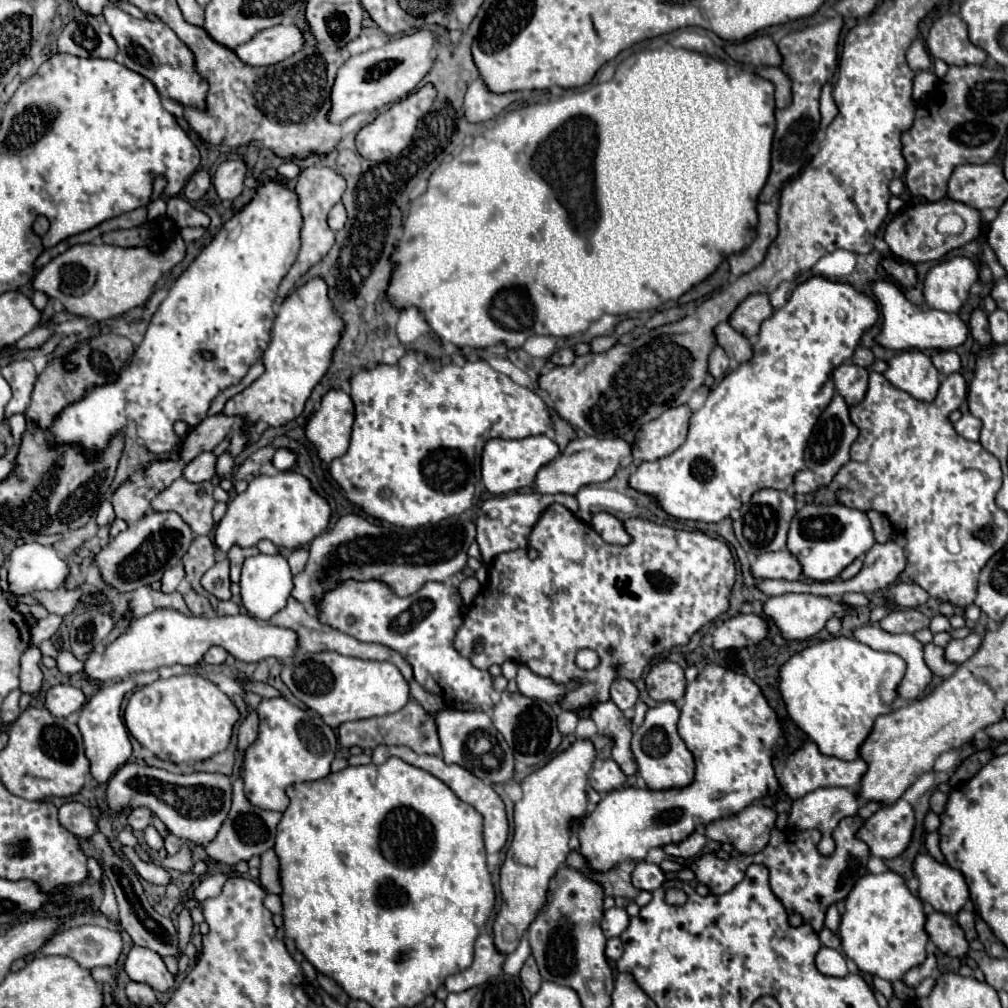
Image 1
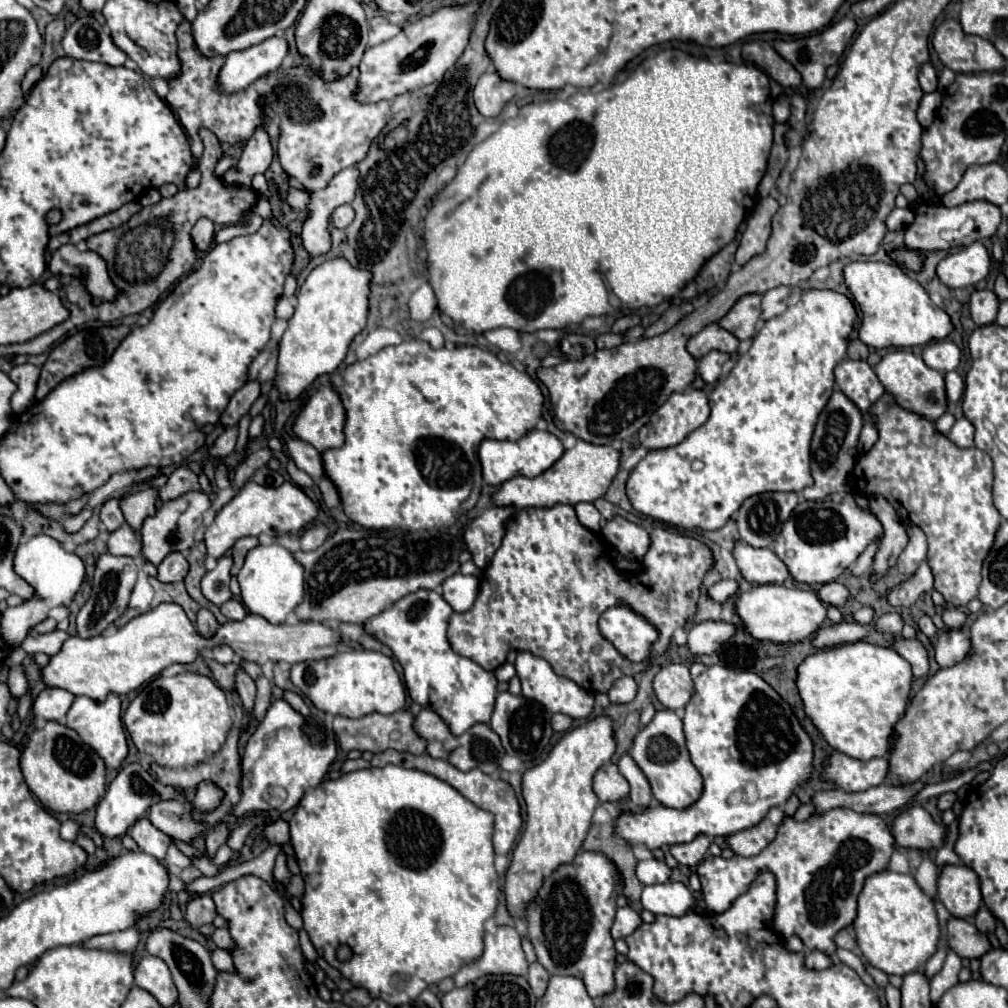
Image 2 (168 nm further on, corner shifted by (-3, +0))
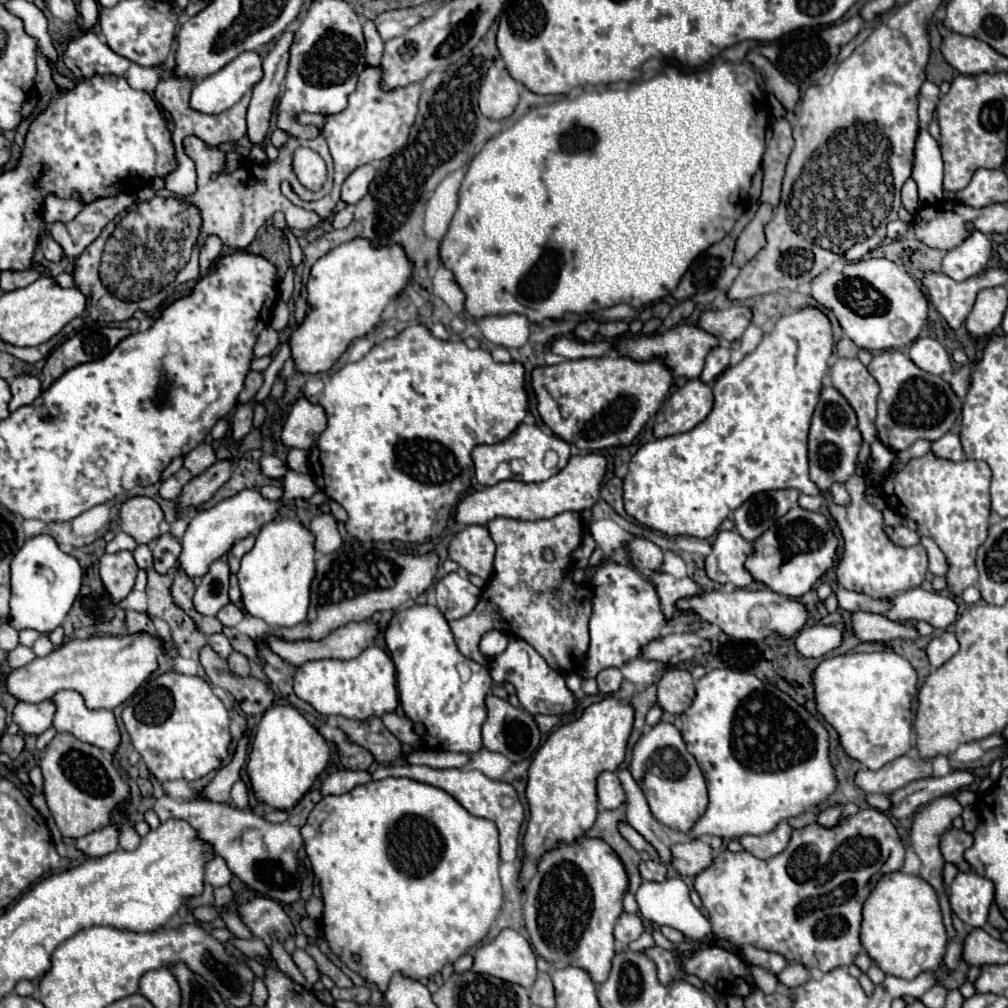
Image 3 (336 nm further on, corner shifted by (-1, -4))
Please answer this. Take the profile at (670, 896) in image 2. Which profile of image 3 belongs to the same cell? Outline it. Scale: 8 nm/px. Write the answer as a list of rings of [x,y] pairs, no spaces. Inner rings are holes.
[[[668,878],[664,882],[642,882],[642,886],[636,892],[640,914],[650,920],[656,926],[672,926],[680,930],[686,938],[704,938],[710,934],[710,922],[702,916],[702,912],[692,904],[688,886],[682,878]]]

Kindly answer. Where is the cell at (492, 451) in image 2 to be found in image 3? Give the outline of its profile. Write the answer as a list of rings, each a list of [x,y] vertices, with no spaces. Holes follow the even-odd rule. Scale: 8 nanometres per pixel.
[[[520,424],[508,438],[496,442],[496,444],[478,444],[472,450],[472,462],[474,462],[474,470],[476,470],[476,480],[484,486],[494,486],[502,480],[524,480],[524,482],[542,482],[548,480],[550,476],[554,476],[558,470],[562,470],[566,466],[570,458],[570,444],[550,436],[546,432],[542,432],[538,426],[530,426],[530,424]],[[548,450],[554,450],[558,454],[558,464],[550,470],[544,466],[544,456]]]

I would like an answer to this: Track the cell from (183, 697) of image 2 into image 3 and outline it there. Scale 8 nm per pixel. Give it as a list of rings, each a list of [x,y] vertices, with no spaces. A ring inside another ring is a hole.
[[[166,672],[158,678],[146,680],[126,702],[122,720],[134,748],[140,752],[150,774],[154,774],[158,782],[198,780],[208,772],[218,770],[228,758],[232,744],[228,730],[230,716],[204,678]]]

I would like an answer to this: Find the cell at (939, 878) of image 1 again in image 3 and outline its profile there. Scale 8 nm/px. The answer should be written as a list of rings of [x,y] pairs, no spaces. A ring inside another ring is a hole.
[[[958,872],[950,886],[950,906],[972,928],[982,928],[994,900],[994,884],[976,872]]]

